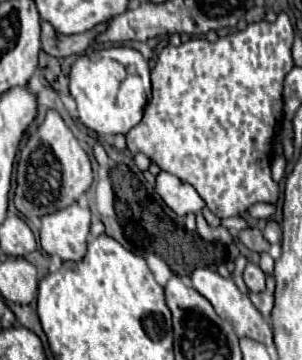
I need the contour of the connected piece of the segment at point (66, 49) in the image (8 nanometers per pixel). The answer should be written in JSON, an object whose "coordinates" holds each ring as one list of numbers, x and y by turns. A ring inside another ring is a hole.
{"coordinates":[[41,23,41,45,47,55,53,57,69,57,69,55,81,55,91,39,103,31,105,25,97,25,95,29,81,33,81,35,59,35,49,23]]}

